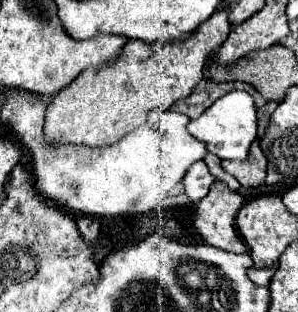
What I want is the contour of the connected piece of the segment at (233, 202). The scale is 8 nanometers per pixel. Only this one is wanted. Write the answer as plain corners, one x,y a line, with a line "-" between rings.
215,181
209,195
203,197
195,209
193,225
203,241
223,251
245,253
247,247
235,233
235,215
241,205
243,197
237,191
229,191
225,183

